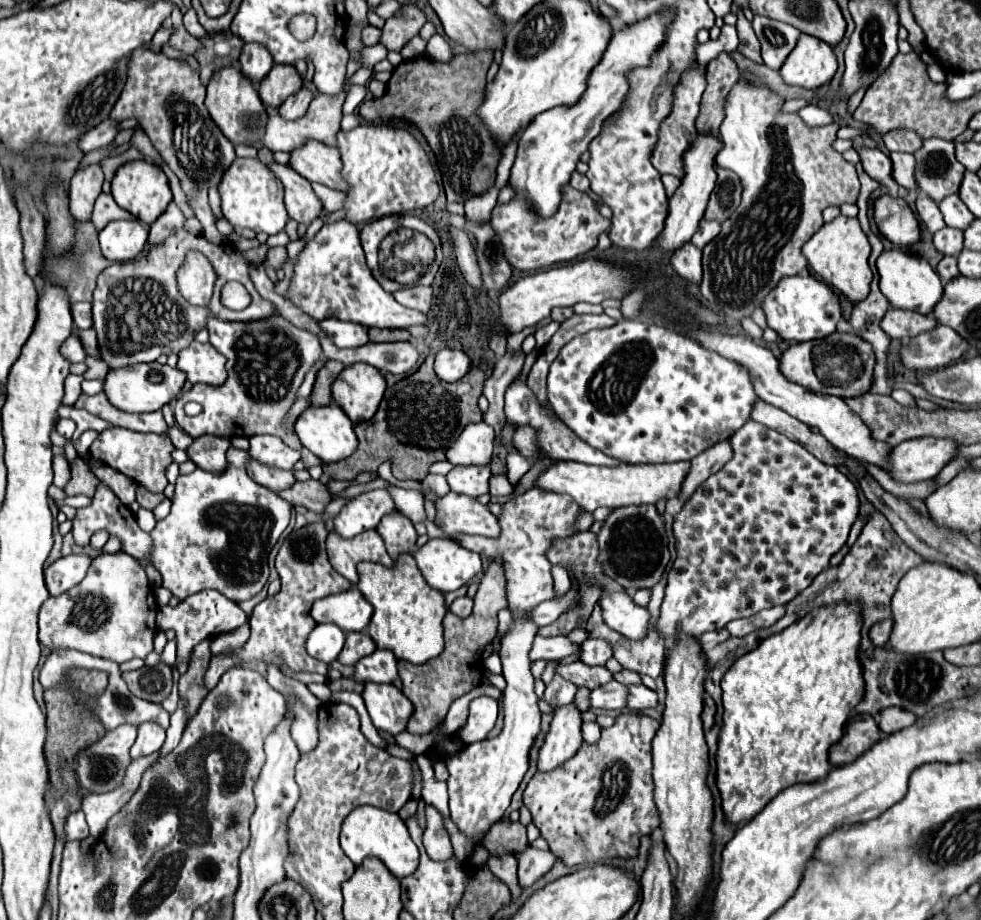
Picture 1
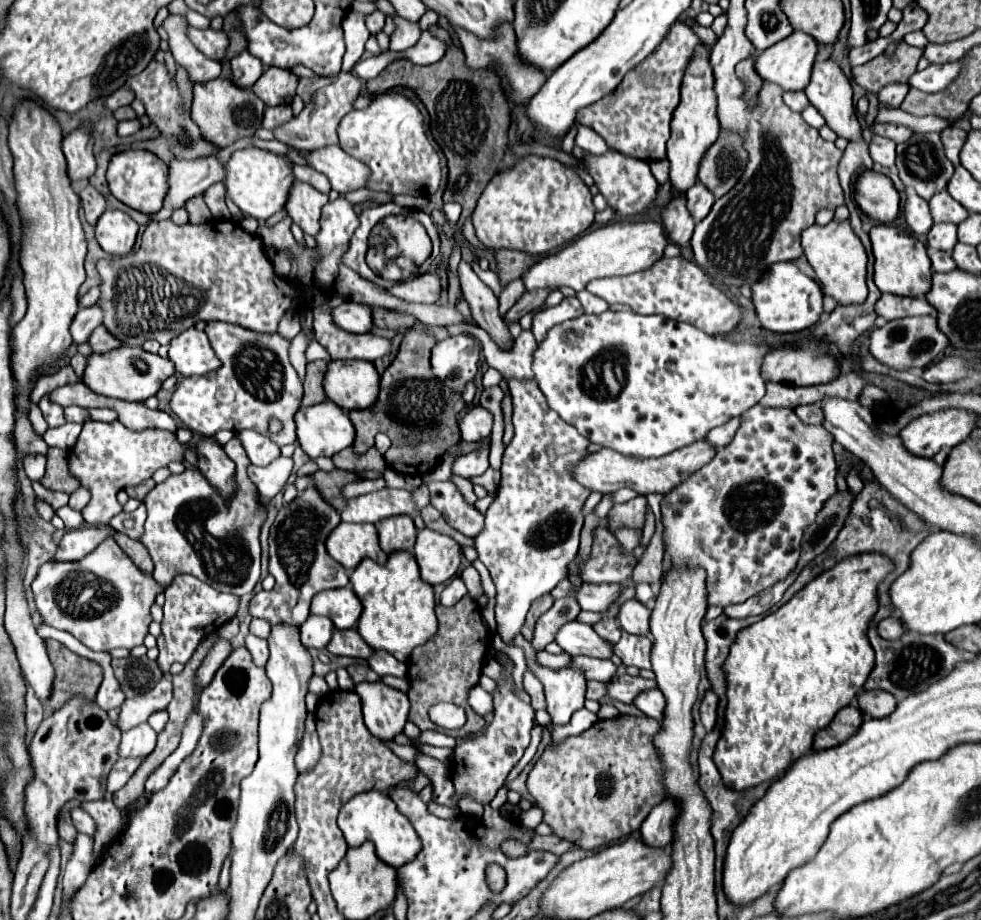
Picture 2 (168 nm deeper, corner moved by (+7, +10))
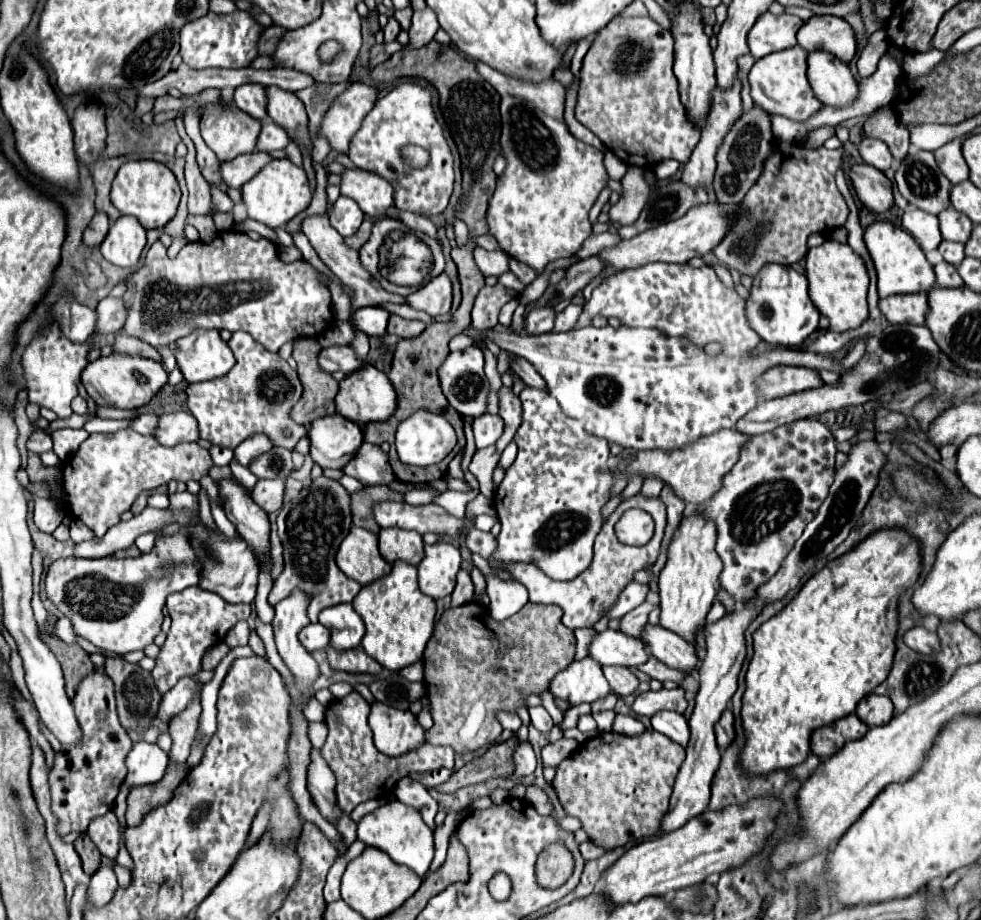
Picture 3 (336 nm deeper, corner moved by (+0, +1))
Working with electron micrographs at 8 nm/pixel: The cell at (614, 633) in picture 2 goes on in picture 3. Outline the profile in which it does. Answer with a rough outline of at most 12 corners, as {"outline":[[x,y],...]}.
{"outline":[[644,601],[620,619],[620,631],[638,637],[656,605]]}

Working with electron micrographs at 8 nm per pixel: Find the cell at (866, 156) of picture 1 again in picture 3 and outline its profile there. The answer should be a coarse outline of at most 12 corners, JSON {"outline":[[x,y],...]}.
{"outline":[[826,51],[808,53],[808,81],[828,107],[850,107],[858,83]]}

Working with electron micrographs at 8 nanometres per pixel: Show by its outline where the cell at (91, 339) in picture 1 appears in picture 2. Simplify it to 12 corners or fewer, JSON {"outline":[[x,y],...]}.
{"outline":[[103,326],[89,336],[93,352],[107,352],[121,346]]}

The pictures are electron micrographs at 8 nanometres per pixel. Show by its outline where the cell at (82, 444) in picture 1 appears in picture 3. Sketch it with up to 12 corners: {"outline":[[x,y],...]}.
{"outline":[[84,429],[54,431],[54,453],[66,463],[86,439]]}

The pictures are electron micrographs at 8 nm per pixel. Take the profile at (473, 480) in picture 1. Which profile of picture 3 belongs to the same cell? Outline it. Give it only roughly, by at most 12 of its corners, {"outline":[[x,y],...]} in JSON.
{"outline":[[494,447],[478,449],[470,473],[480,483],[480,493],[492,497],[496,485],[492,471],[500,455]]}

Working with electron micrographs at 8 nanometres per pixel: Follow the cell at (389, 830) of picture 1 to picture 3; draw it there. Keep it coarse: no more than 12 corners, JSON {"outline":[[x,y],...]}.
{"outline":[[386,803],[358,823],[358,841],[420,877],[434,833],[420,813]]}

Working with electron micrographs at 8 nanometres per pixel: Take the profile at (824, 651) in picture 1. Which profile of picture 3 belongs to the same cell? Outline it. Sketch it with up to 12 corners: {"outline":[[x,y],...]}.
{"outline":[[864,539],[754,631],[746,777],[806,761],[892,667],[920,575]]}

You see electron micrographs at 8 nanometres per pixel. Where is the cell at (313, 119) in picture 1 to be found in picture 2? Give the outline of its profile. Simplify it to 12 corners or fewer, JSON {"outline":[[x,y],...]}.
{"outline":[[339,72],[275,138],[303,150],[337,144],[361,80]]}

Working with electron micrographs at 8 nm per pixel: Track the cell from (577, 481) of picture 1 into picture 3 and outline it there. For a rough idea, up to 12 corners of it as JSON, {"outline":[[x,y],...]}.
{"outline":[[722,429],[696,445],[640,451],[612,475],[660,479],[702,505],[738,461],[746,435]]}

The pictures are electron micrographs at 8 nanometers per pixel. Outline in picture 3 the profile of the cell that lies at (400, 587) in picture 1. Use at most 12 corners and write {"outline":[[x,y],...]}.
{"outline":[[396,561],[352,605],[362,649],[400,671],[422,657],[436,601]]}

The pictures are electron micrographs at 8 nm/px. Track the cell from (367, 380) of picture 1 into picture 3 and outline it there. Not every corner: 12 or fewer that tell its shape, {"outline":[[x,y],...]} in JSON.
{"outline":[[374,365],[340,381],[336,411],[354,421],[386,421],[396,391]]}

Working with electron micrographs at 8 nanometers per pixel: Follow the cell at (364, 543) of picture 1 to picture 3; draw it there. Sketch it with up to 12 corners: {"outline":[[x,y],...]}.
{"outline":[[352,527],[336,553],[344,575],[368,585],[392,565],[378,551],[378,535]]}

